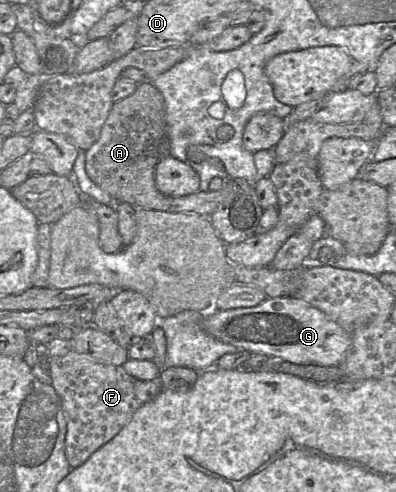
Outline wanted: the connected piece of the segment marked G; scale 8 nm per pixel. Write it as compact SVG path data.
M267 297L253 307L205 312L202 326L216 339L250 353L280 357L295 364L339 367L352 344L352 336L316 307L297 297Z

